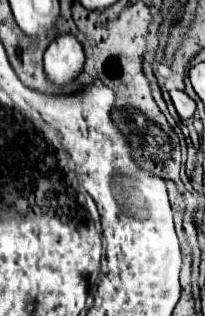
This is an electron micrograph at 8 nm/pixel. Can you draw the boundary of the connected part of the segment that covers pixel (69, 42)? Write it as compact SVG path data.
M57 33L45 51L45 71L51 83L63 87L71 83L83 67L83 47L73 33Z

